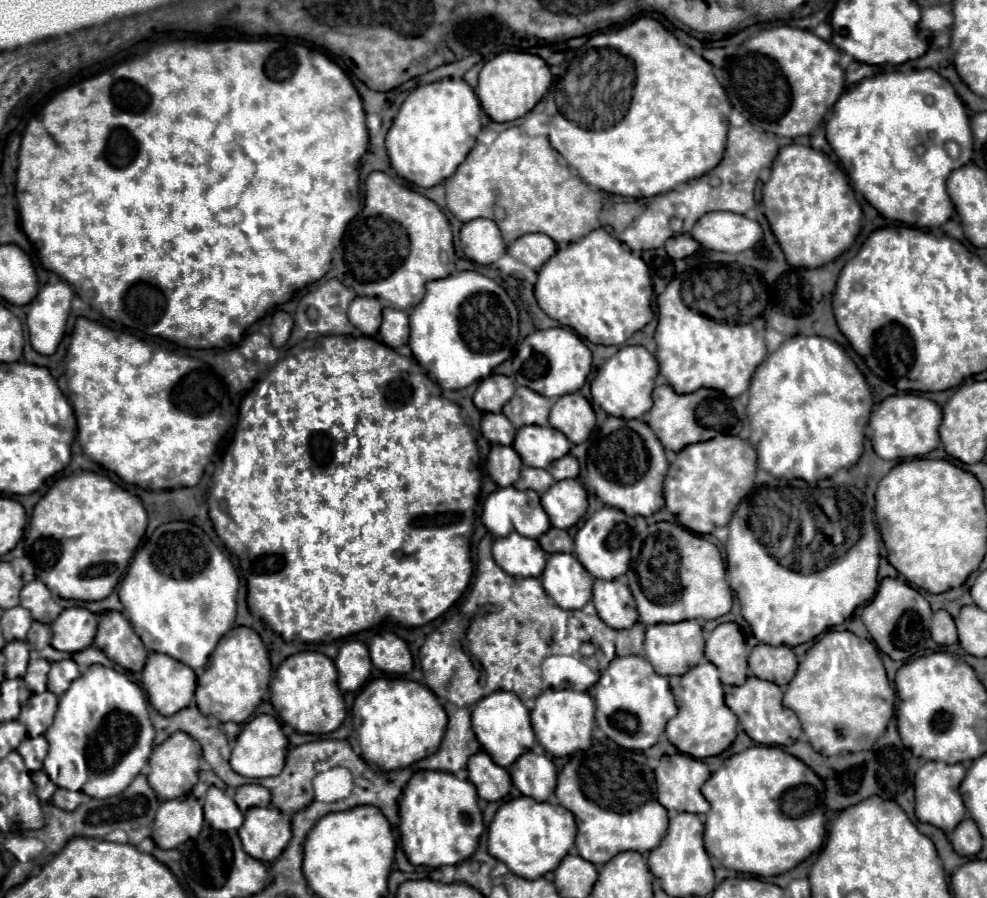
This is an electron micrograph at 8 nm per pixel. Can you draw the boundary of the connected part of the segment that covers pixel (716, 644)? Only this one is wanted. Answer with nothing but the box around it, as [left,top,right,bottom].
[706,623,748,685]

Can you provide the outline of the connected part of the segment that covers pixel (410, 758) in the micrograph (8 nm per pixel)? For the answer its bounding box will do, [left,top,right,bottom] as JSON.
[352,677,448,771]

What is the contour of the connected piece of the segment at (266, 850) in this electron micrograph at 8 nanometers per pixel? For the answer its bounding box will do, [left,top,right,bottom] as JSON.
[238,807,290,861]

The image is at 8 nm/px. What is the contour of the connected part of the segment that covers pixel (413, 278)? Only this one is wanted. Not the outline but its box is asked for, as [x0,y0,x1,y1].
[346,171,456,309]

